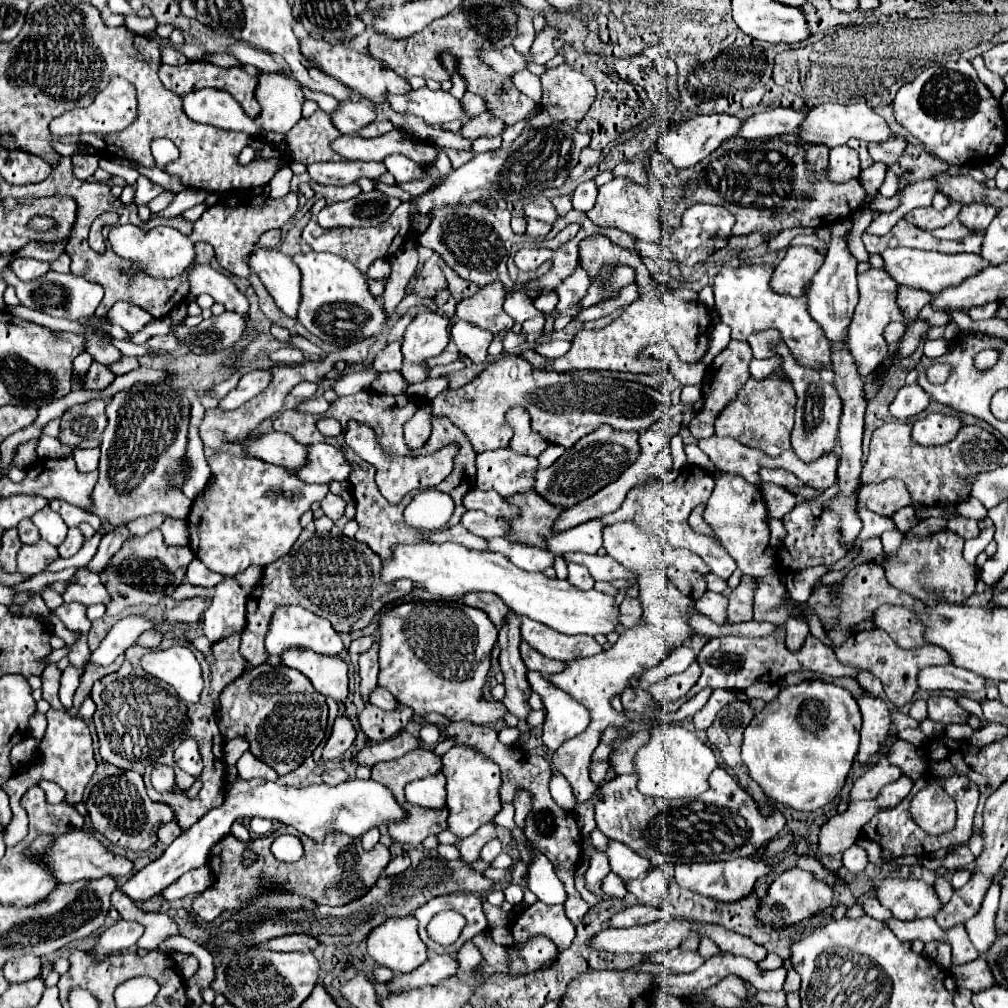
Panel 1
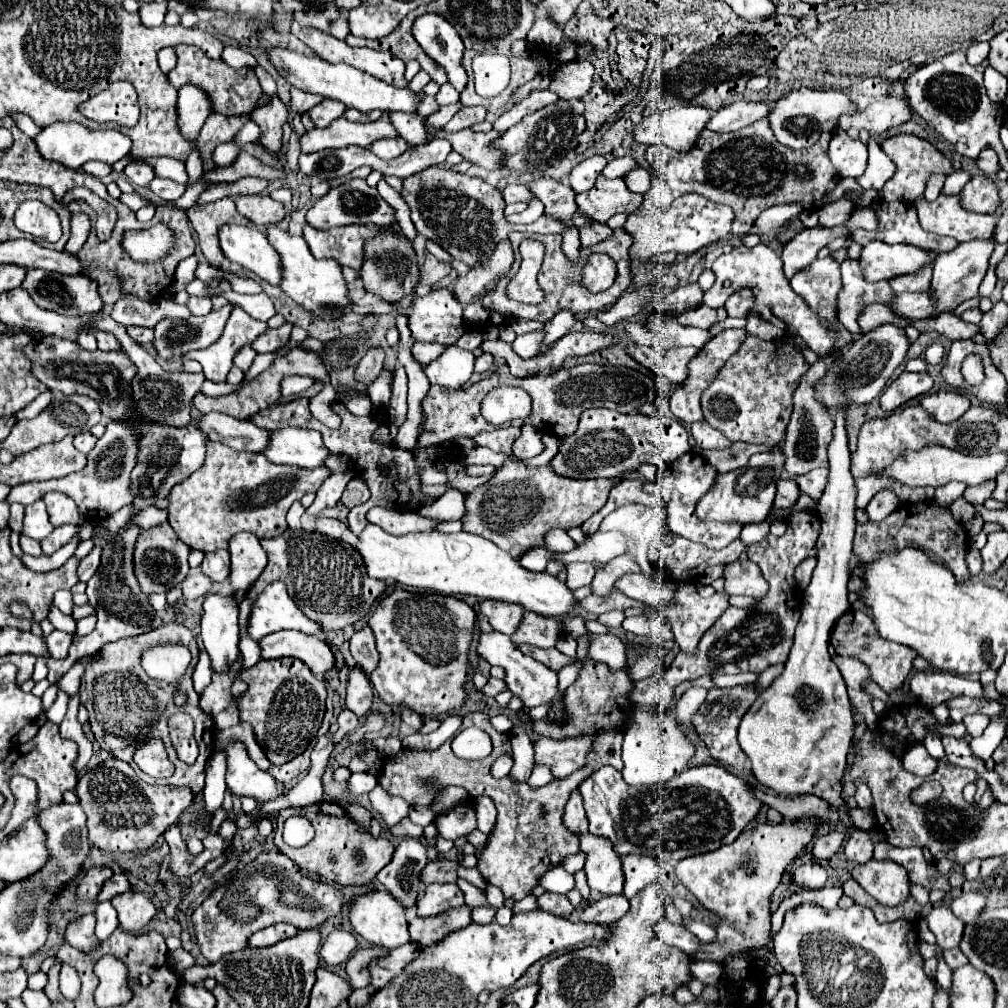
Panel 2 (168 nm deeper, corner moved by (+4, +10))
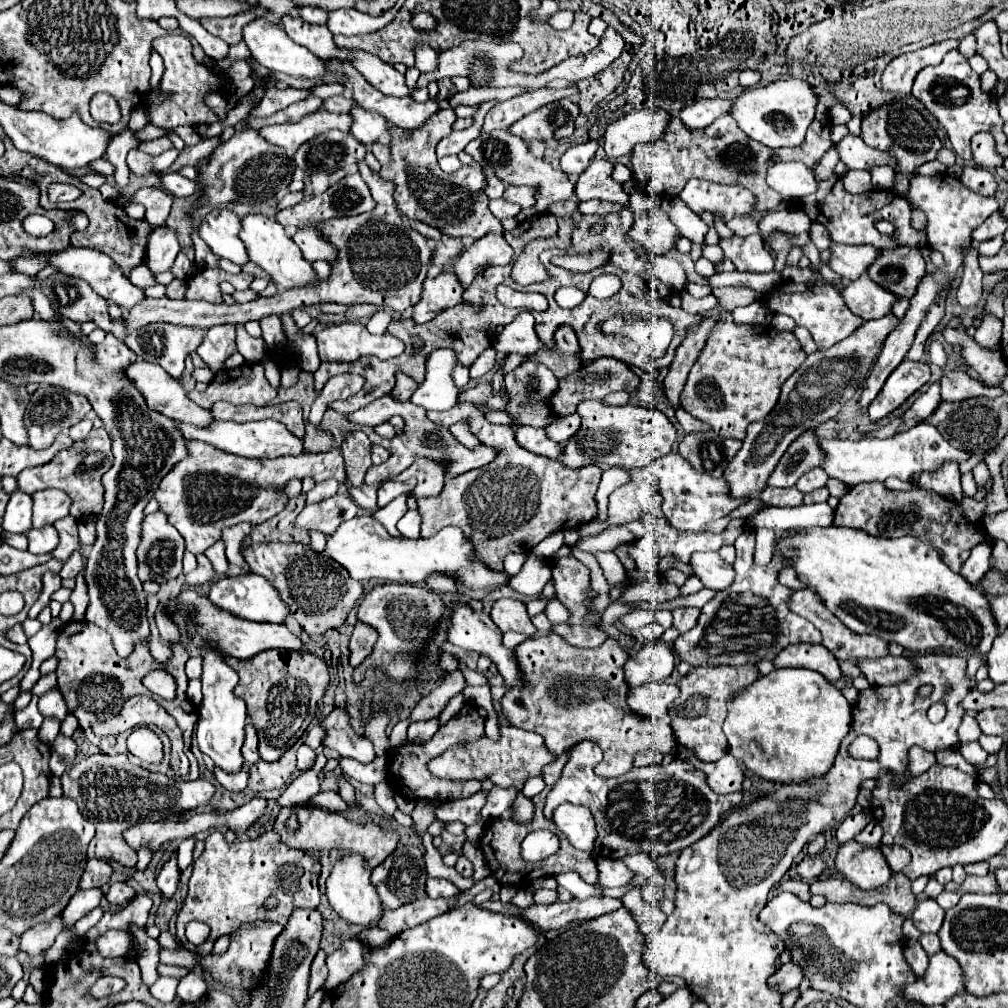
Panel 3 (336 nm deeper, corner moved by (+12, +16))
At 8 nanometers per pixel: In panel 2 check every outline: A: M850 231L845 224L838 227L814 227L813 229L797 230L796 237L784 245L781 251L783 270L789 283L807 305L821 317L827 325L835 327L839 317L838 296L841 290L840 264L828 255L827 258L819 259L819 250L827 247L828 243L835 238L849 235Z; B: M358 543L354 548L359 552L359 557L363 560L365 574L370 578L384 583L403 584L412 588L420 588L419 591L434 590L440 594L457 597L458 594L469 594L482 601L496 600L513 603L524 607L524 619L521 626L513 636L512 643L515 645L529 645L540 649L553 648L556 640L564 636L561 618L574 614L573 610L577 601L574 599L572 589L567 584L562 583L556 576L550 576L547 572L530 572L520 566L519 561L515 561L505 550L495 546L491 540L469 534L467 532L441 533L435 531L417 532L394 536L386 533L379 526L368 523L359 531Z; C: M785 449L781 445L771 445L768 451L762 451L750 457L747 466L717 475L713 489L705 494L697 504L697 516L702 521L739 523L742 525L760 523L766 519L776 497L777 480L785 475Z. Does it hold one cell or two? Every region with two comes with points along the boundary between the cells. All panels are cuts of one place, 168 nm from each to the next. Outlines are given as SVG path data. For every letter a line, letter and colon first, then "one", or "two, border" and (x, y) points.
A: two, border (817, 258), (814, 258), (808, 265), (789, 279)
B: two, border (525, 611), (531, 610), (543, 616), (560, 619)
C: one

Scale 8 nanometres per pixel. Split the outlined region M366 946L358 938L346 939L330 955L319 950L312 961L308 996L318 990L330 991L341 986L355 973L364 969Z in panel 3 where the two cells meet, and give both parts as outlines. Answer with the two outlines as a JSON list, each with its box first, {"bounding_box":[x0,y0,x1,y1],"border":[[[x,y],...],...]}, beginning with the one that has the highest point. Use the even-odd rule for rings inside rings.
[{"bounding_box":[323,938,366,991],"border":[[[358,938],[346,939],[337,950],[326,957],[327,980],[323,991],[330,991],[341,986],[355,973],[364,969],[366,946]]]},{"bounding_box":[308,950,327,997],"border":[[[319,950],[314,961],[312,961],[308,987],[309,997],[318,992],[318,990],[323,989],[323,984],[327,980],[326,957],[327,954],[323,950]]]}]

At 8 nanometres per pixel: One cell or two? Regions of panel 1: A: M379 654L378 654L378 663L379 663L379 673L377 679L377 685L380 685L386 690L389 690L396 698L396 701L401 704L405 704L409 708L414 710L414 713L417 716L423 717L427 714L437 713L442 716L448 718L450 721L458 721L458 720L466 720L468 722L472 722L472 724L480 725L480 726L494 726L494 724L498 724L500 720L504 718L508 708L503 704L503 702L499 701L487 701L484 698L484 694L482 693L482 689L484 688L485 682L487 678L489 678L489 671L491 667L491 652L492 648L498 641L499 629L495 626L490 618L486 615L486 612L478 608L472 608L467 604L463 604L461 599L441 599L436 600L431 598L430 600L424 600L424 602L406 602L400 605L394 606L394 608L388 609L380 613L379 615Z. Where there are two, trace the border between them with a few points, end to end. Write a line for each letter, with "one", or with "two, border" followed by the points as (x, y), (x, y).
A: one

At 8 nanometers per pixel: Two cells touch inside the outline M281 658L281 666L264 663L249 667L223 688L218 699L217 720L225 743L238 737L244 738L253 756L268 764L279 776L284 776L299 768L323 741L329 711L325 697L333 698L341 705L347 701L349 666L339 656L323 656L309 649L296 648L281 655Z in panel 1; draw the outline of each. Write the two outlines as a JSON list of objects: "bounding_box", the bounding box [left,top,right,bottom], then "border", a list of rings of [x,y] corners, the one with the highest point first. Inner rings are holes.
[{"bounding_box":[281,649,349,705],"border":[[[293,649],[281,655],[281,664],[306,676],[319,695],[330,697],[341,705],[349,693],[348,667],[339,656],[323,656],[309,649]]]},{"bounding_box":[217,663,329,776],"border":[[[264,663],[249,667],[222,689],[217,709],[219,732],[225,743],[244,738],[253,756],[284,776],[299,768],[323,741],[329,711],[326,704],[325,696],[315,692],[299,671]]]}]

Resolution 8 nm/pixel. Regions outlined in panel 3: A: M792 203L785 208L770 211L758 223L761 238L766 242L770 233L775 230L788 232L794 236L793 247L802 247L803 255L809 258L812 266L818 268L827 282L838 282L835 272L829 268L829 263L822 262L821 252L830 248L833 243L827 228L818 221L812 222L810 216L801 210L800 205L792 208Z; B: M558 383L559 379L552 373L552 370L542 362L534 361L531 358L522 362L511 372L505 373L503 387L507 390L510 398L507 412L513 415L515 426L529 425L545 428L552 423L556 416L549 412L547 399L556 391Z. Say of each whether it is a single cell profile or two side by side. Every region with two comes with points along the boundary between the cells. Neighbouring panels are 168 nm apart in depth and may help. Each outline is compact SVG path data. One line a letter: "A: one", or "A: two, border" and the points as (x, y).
A: two, border (813, 222), (809, 226), (807, 235), (820, 252)
B: one

